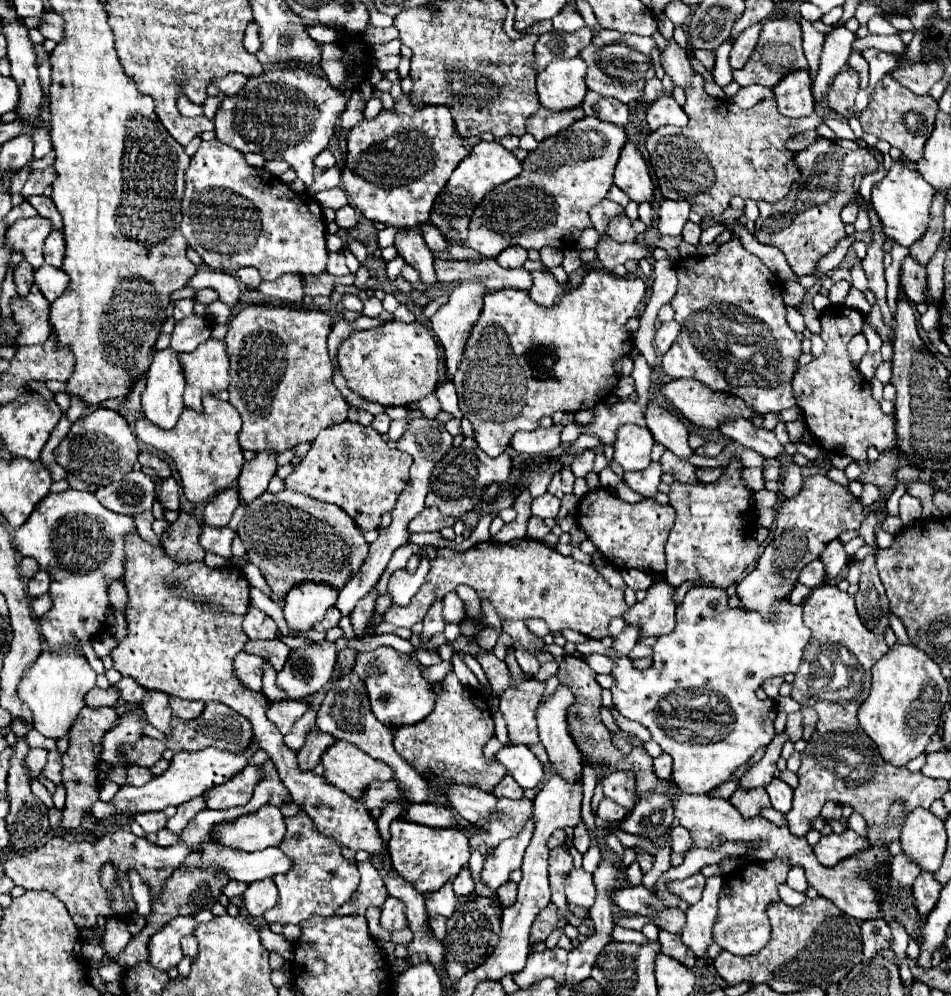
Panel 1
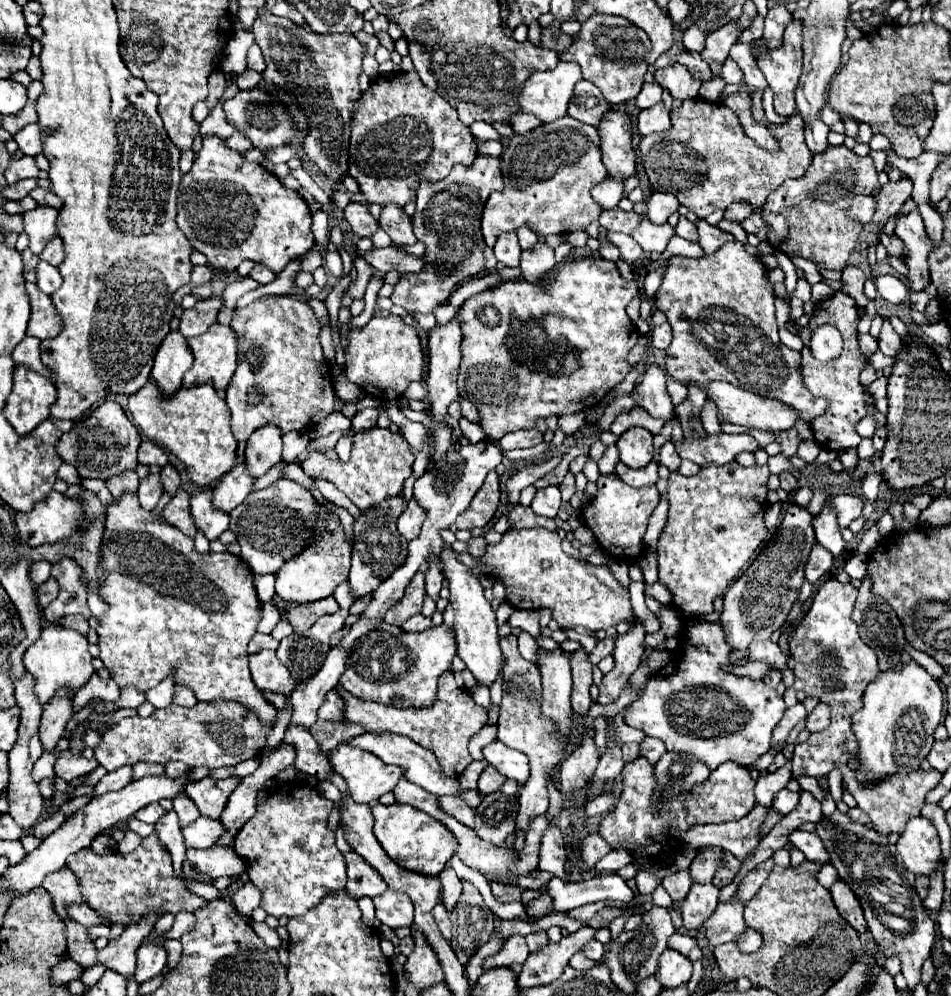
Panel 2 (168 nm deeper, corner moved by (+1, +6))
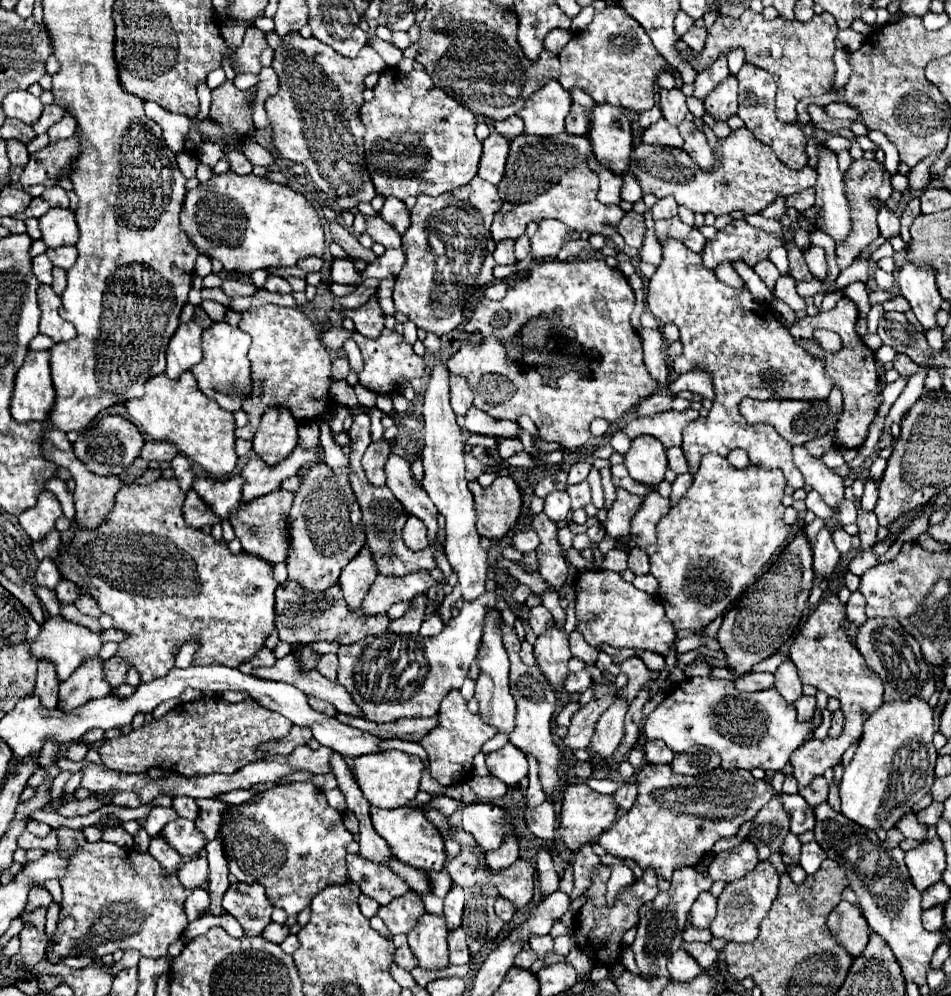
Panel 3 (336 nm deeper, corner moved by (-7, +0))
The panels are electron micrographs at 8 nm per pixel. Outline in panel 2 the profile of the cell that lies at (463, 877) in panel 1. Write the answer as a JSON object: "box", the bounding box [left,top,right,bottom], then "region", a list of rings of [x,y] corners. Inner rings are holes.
{"box":[440,866,462,912],"region":[[[446,866],[440,874],[440,882],[442,882],[442,904],[450,912],[456,906],[458,896],[462,894],[462,880],[450,866]]]}

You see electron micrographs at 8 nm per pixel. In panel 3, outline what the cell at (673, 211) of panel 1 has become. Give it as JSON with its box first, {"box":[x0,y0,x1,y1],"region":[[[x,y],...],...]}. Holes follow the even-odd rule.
{"box":[652,196,678,220],"region":[[[672,196],[660,198],[654,206],[652,206],[652,218],[654,220],[664,220],[664,218],[672,218],[678,214],[678,204]]]}

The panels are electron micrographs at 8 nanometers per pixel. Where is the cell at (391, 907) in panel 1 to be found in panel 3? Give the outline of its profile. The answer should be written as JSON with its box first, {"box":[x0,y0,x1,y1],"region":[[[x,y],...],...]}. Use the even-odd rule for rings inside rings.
{"box":[378,890,426,934],"region":[[[408,890],[404,896],[392,900],[388,906],[380,906],[378,916],[384,920],[392,934],[408,934],[424,912],[426,910],[422,898],[416,892]]]}

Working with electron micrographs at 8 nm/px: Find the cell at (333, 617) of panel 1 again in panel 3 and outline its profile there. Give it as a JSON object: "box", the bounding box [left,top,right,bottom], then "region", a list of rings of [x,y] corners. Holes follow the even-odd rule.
{"box":[276,582,388,644],"region":[[[282,582],[276,588],[276,630],[282,642],[288,644],[310,644],[310,642],[338,642],[338,644],[352,644],[356,640],[366,638],[368,634],[382,634],[388,628],[388,616],[370,616],[366,618],[360,610],[350,612],[348,604],[340,592],[340,586],[330,588],[328,592],[300,592],[296,584]]]}

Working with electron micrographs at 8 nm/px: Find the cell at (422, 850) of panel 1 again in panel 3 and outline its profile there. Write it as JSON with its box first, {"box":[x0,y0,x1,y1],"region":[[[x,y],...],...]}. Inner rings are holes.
{"box":[370,806,446,872],"region":[[[408,806],[396,808],[396,810],[370,808],[370,816],[376,832],[388,842],[392,854],[400,862],[418,870],[434,870],[434,872],[444,870],[444,862],[446,862],[444,838],[440,830],[430,820],[426,820],[426,816],[418,808],[408,808]]]}

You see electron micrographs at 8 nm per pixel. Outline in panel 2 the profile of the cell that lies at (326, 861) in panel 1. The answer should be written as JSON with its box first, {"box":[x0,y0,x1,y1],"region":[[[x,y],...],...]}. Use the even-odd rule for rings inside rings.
{"box":[232,782,346,918],"region":[[[288,782],[278,784],[276,788],[268,790],[264,802],[258,802],[256,814],[238,830],[232,848],[242,856],[248,858],[248,878],[254,886],[262,892],[262,908],[280,918],[280,916],[302,916],[312,906],[316,906],[326,894],[334,894],[336,890],[344,888],[346,878],[346,862],[342,852],[336,848],[334,832],[328,828],[328,816],[332,810],[332,802],[324,798],[318,788],[312,788],[304,782]]]}

